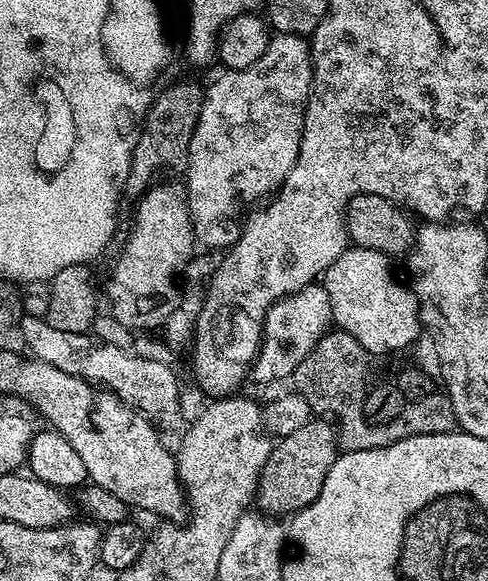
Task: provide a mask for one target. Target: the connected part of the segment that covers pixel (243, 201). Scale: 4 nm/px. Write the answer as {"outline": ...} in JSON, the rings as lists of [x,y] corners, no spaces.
{"outline":[[[275,34],[257,64],[249,64],[242,74],[233,74],[215,87],[206,88],[185,171],[187,207],[200,247],[223,252],[234,246],[243,235],[245,215],[256,205],[254,202],[274,195],[282,186],[299,155],[303,117],[310,95],[311,48],[308,39],[297,34]]]}

